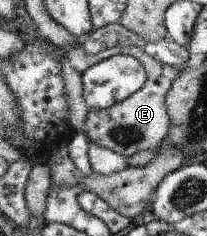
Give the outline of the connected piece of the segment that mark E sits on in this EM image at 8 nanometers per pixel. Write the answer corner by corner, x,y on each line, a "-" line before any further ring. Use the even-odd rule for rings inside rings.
135,45
105,48
101,54
91,54
84,47
70,48
65,57
69,59
71,66
75,66
77,71
84,74
96,64
119,54
133,55
143,62
148,72
146,85
125,102
120,102
109,109
93,109
88,116
85,133
91,142
95,142
99,146
105,146
105,148
114,150
126,157
131,157
143,151
159,151
171,136
174,117
171,116
170,110
170,92
174,90
175,83
178,82
182,70
157,60
145,49

